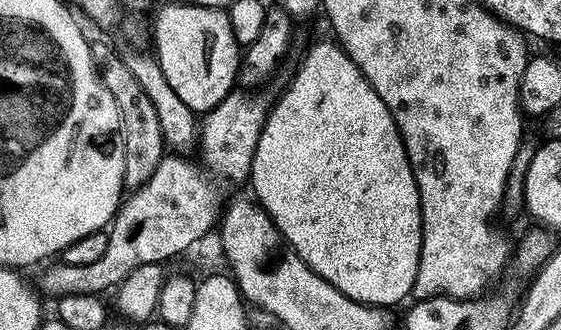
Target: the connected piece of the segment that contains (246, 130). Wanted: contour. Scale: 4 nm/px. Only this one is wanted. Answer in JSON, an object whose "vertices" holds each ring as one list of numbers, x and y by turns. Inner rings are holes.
{"vertices":[[234,89,214,110,203,116,198,127,198,151,204,154,205,165,212,167,214,178,224,183,240,183,251,176,252,158,258,149,258,137,269,110,269,104]]}

